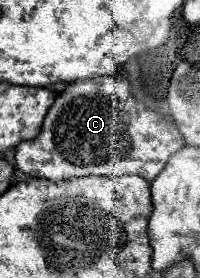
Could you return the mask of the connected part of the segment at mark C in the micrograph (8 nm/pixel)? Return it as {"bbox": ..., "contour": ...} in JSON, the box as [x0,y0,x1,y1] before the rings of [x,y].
{"bbox":[16,73,184,181],"contour":[[[126,73],[68,83],[44,115],[40,135],[16,145],[16,169],[48,181],[86,175],[140,175],[154,181],[164,163],[184,147],[184,137],[162,113],[148,109],[130,91]]]}

